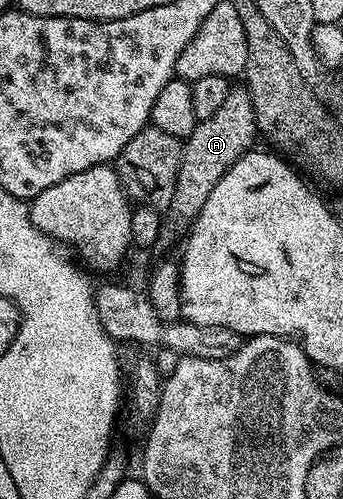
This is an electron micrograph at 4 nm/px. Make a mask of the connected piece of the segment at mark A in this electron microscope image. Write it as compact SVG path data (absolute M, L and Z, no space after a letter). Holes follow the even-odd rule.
M234 86L227 93L227 101L223 101L223 109L209 125L198 122L197 128L190 133L188 139L191 145L183 145L181 149L181 164L175 181L175 193L171 197L171 205L167 208L167 215L175 222L181 223L184 219L196 220L200 215L203 205L207 205L207 197L211 197L211 189L219 185L223 173L235 165L235 161L242 159L254 146L253 138L258 138L257 118L253 102L248 90L244 86ZM239 117L245 119L239 121ZM245 123L245 125L241 125Z

